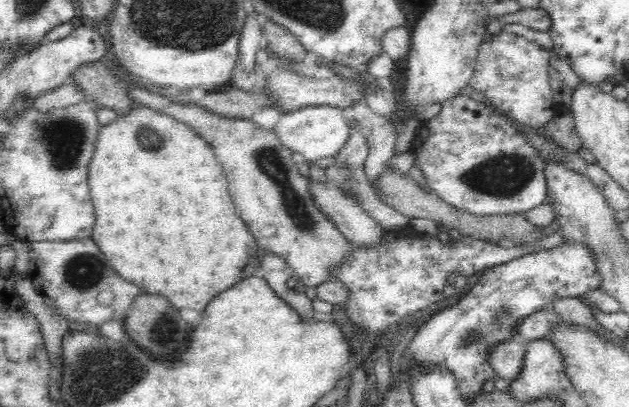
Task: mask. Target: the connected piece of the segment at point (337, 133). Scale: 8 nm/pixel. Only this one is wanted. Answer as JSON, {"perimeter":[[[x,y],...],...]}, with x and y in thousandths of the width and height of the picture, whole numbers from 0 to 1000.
{"perimeter":[[[512,258],[448,278],[439,300],[436,324],[445,349],[474,378],[479,393],[499,398],[515,386],[531,386],[553,339],[553,314],[555,302],[547,292],[541,268]]]}

